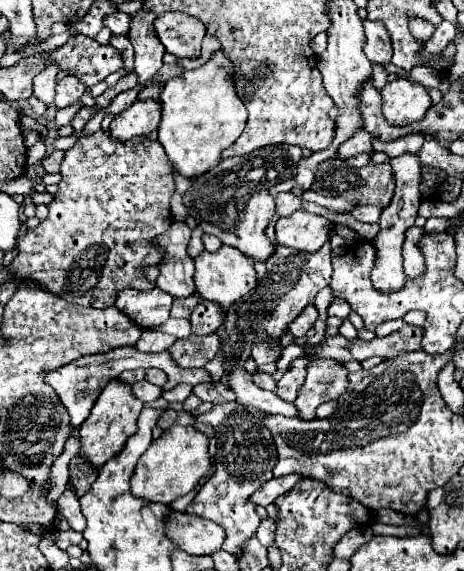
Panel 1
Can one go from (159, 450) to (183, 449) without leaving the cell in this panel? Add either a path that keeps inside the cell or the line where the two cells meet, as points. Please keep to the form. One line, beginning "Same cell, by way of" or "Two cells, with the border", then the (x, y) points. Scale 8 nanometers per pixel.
Same cell, by way of (171, 449)

